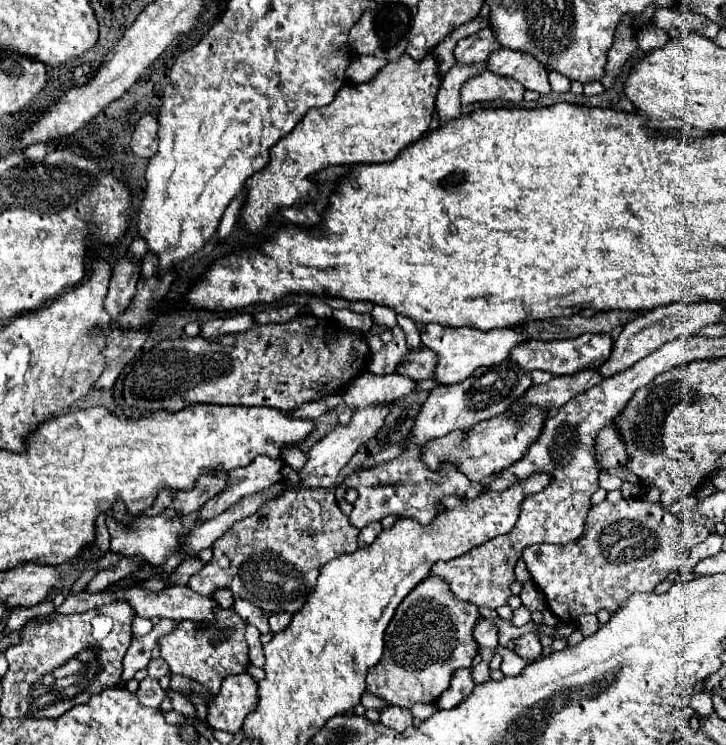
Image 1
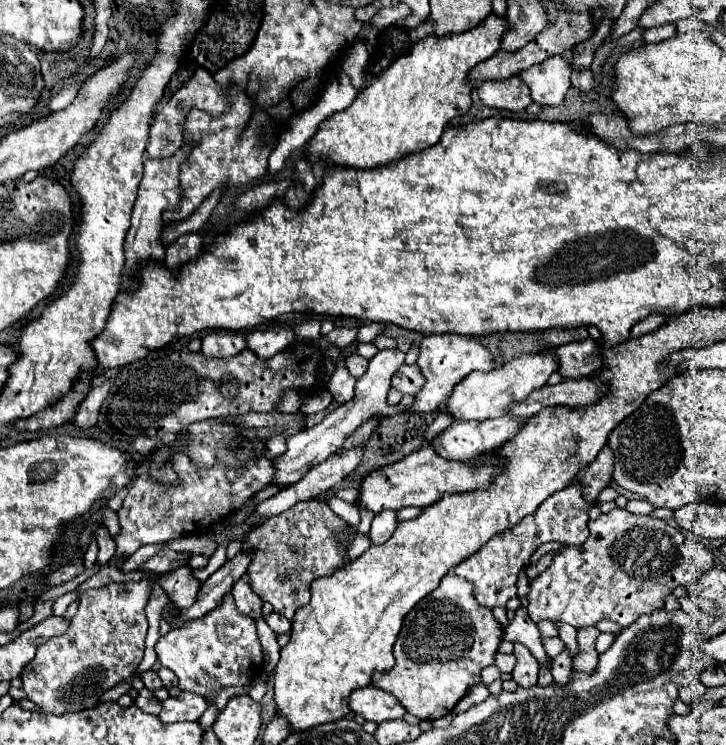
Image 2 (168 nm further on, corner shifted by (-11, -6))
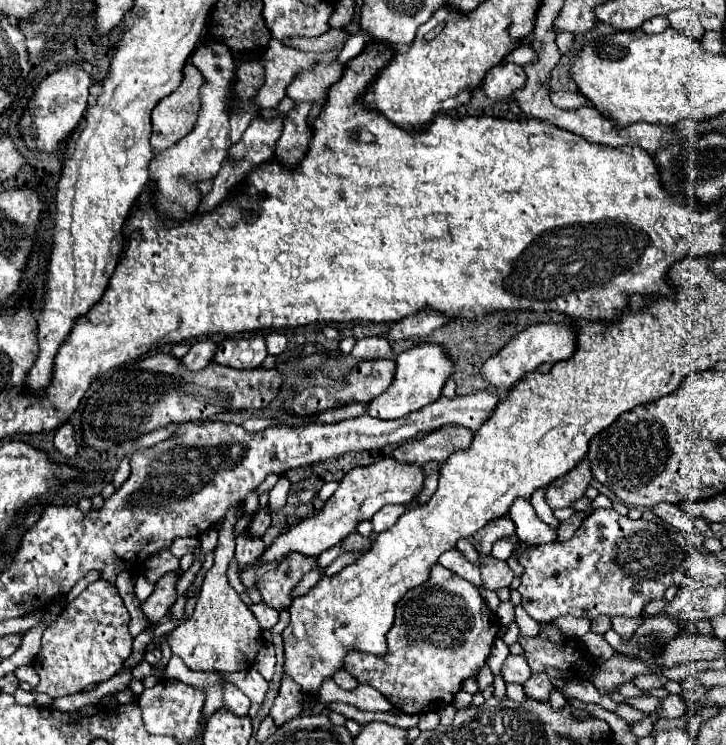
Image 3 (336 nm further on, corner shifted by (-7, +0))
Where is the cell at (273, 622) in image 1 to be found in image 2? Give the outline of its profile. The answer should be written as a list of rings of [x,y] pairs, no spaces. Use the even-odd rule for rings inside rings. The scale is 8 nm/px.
[[[272,613],[272,615],[268,615],[268,617],[264,617],[264,621],[268,623],[268,627],[276,633],[276,635],[280,635],[280,633],[290,633],[290,627],[292,627],[292,621],[290,619],[286,619],[284,615],[278,615],[278,613]]]

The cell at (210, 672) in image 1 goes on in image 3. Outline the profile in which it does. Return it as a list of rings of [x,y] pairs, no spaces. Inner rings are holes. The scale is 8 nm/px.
[[[232,507],[232,509],[228,509],[228,513],[222,519],[222,527],[218,531],[218,545],[214,551],[214,565],[206,571],[192,617],[188,621],[184,621],[182,625],[178,625],[168,635],[172,653],[180,655],[188,668],[193,671],[232,673],[232,671],[238,671],[238,667],[240,667],[240,671],[250,669],[256,653],[264,645],[262,629],[260,629],[256,617],[242,603],[242,599],[230,587],[228,577],[226,577],[228,563],[234,557],[234,525],[238,521],[236,513],[238,513],[238,509]]]

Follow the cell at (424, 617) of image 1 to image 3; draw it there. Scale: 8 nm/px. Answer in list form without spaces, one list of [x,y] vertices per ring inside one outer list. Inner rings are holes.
[[[432,565],[428,581],[410,589],[396,603],[396,619],[386,635],[386,655],[376,657],[348,651],[344,669],[358,683],[380,691],[402,713],[420,715],[440,711],[452,703],[462,681],[472,677],[486,663],[498,631],[500,621],[484,603],[478,589],[450,569]]]

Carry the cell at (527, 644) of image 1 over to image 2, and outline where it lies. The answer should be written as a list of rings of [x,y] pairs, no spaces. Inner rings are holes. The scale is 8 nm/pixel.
[[[514,643],[514,655],[516,655],[516,667],[512,671],[512,679],[522,687],[536,685],[540,669],[536,657],[522,643]]]

